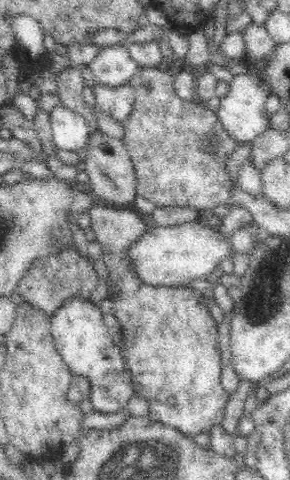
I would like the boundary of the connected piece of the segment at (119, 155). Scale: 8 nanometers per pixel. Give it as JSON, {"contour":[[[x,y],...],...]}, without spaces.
{"contour":[[[96,131],[94,135],[89,135],[85,150],[85,172],[88,175],[88,187],[95,199],[102,202],[112,203],[116,208],[121,205],[133,207],[138,195],[136,192],[136,172],[134,164],[128,156],[123,141],[110,138],[105,133]]]}

